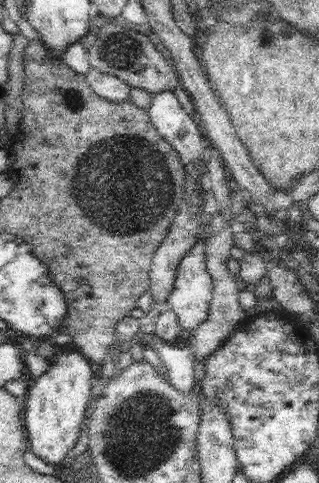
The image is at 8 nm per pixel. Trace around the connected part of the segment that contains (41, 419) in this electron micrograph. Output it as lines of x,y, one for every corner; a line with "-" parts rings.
72,346
58,348
56,355
49,360
49,366
44,374
29,381
22,419
28,449
44,462
59,467
78,441
95,379
91,361

